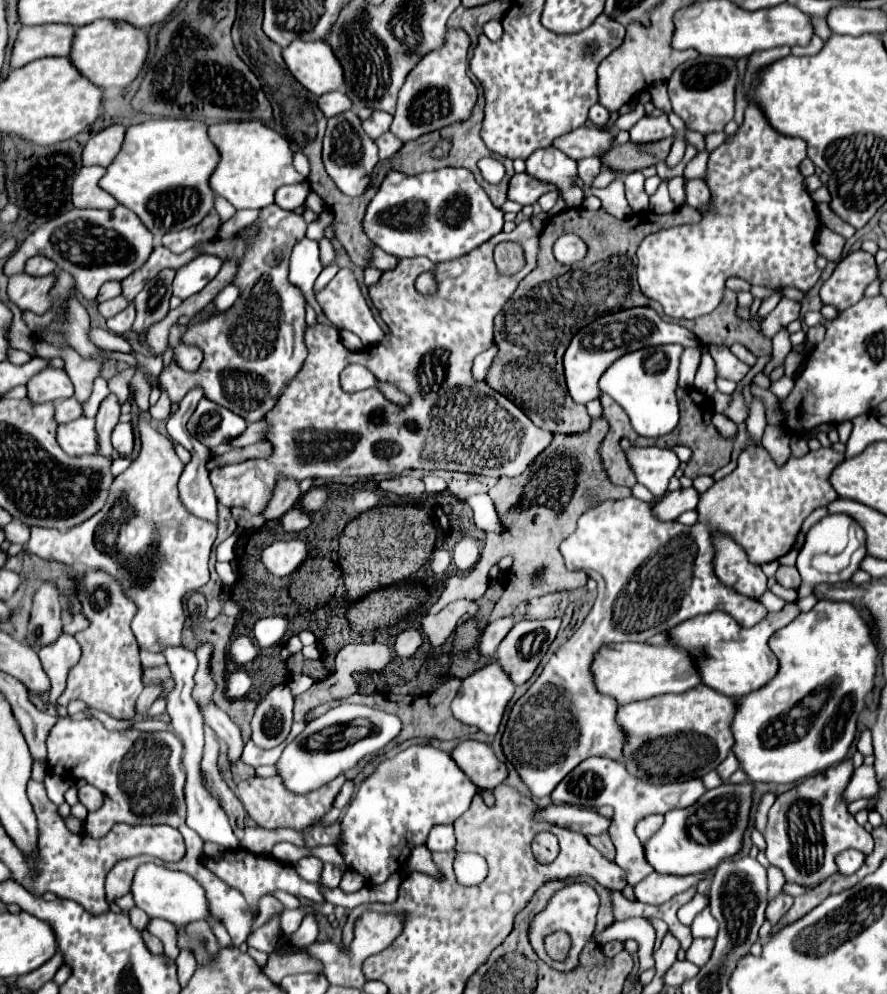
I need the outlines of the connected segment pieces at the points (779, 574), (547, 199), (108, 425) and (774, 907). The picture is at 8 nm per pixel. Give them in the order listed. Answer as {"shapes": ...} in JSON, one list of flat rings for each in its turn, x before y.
{"shapes":[[[780,565,778,571,776,571,776,581,782,585,782,587,788,587,788,589,798,589,802,583,800,583,800,573,796,571,796,567,784,567]],[[550,191,550,193,544,193,544,195,538,199,538,205,542,207,544,213,550,213,552,207,556,205,556,201,558,201,558,191]],[[110,393,102,403,100,409,96,413,96,433,100,439,100,453,110,457,112,455,112,443,110,443,110,433,114,429,114,425,120,419,120,401,114,393]],[[780,893,774,901,770,901,768,903,768,909,766,909,766,919,772,923,772,927,788,913,788,909,792,907,792,903,794,903,794,899,792,897,788,897,788,895,784,895,784,893]]]}

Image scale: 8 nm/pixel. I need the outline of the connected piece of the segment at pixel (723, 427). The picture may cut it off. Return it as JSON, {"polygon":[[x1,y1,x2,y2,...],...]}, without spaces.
{"polygon":[[714,415,712,417,714,427,720,431,722,437,734,437,736,435,736,425,732,423,732,419,728,419,726,415]]}

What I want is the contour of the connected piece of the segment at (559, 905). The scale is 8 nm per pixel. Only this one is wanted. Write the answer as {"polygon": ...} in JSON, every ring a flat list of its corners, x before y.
{"polygon":[[566,885,566,887,562,887,560,891,556,891,556,893,552,895,552,899,548,901,546,909,540,911,540,913,532,919,532,923,530,923,528,939,530,939,530,943,532,943,532,947,534,947,534,951,538,953,538,957,540,957,542,961,546,961,546,963,552,963,552,959,550,959,550,957,546,955,546,951,544,951,544,939,546,939,550,933,554,933,554,931,568,931,568,933,572,931,572,933,574,933,574,929,576,929,576,935,570,935,570,937,572,937,572,951,570,951,568,959,562,963,562,967,570,967,572,955,574,955,574,953,580,953,580,951,584,949,586,941,590,939,590,935,594,933,596,915,599,907,600,897,598,897,596,889,590,887,590,885]]}

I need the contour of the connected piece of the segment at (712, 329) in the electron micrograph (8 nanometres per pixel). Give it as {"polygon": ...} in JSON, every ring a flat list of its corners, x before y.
{"polygon":[[726,289,724,299,716,311,710,315,694,319,694,335,702,345,734,345,742,343,756,357,766,357,772,353,772,341,760,335,748,321,736,317,736,293]]}

